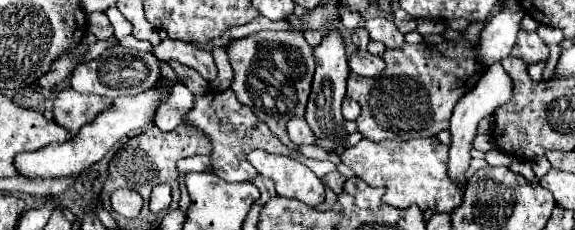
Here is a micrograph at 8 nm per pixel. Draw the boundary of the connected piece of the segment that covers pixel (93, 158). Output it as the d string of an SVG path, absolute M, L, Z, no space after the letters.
M160 84L150 88L148 92L136 96L136 98L116 98L114 106L100 112L90 124L86 124L70 142L64 144L50 144L44 146L36 152L24 152L20 156L16 156L16 168L20 168L22 176L26 178L62 178L62 176L72 176L72 174L80 174L86 168L90 168L92 164L96 164L98 160L102 160L106 156L106 152L128 132L140 130L146 124L150 124L154 120L156 108L158 108L158 100L160 100Z

